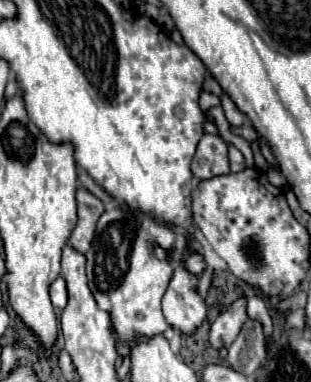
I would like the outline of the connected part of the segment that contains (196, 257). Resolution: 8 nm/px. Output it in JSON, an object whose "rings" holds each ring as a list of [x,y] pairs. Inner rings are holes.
{"rings":[[[199,253],[189,255],[187,261],[185,261],[185,265],[187,265],[187,269],[189,269],[191,273],[195,273],[195,275],[201,275],[201,273],[207,269],[207,263],[203,261],[203,257],[201,257]]]}

